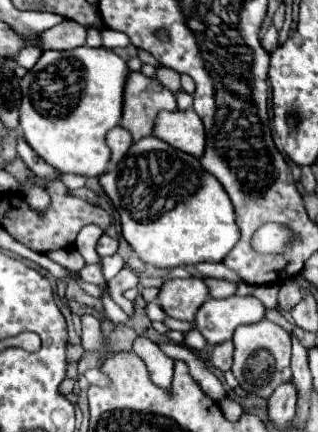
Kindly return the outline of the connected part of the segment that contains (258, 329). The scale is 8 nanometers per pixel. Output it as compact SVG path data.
M262 319L254 325L242 325L234 333L234 365L232 373L240 381L240 387L258 397L270 397L280 383L290 381L290 335L276 323Z

